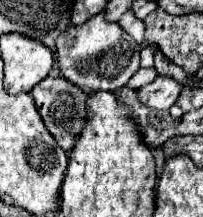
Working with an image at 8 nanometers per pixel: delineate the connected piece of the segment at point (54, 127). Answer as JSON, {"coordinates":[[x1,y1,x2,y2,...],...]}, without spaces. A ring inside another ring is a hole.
{"coordinates":[[47,76,31,90,31,96,33,96,33,100,37,104,37,110,39,110,41,118,43,118,43,122,45,122,47,130,51,132,51,136,57,140,57,144,65,152,69,152,73,148,73,144,75,144,75,138,83,130,83,124,85,124,87,116,89,116,89,110,87,110,89,94,81,92,79,86,67,82,67,80,59,78,59,76],[81,108,83,108,83,112,81,112]]}

